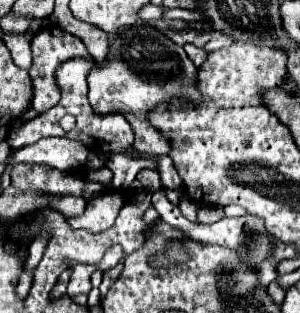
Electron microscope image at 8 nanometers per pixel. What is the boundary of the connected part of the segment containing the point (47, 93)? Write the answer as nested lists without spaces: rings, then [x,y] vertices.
[[[48,26],[32,38],[32,66],[30,78],[36,90],[36,110],[46,112],[58,104],[58,86],[54,86],[54,66],[74,58],[74,54],[86,54],[86,46],[80,38],[68,34],[58,26]]]

